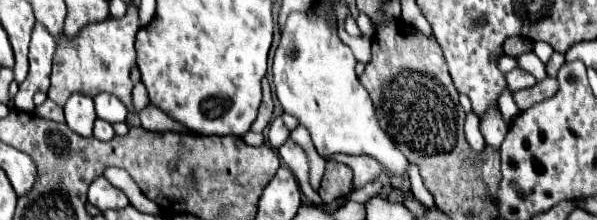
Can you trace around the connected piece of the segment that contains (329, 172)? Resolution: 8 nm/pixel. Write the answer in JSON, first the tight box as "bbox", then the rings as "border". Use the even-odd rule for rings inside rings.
{"bbox":[320,162,354,204],"border":[[[328,162],[326,164],[326,174],[320,184],[320,198],[324,204],[332,204],[340,198],[348,198],[354,190],[352,186],[353,173],[345,164],[340,162]]]}

